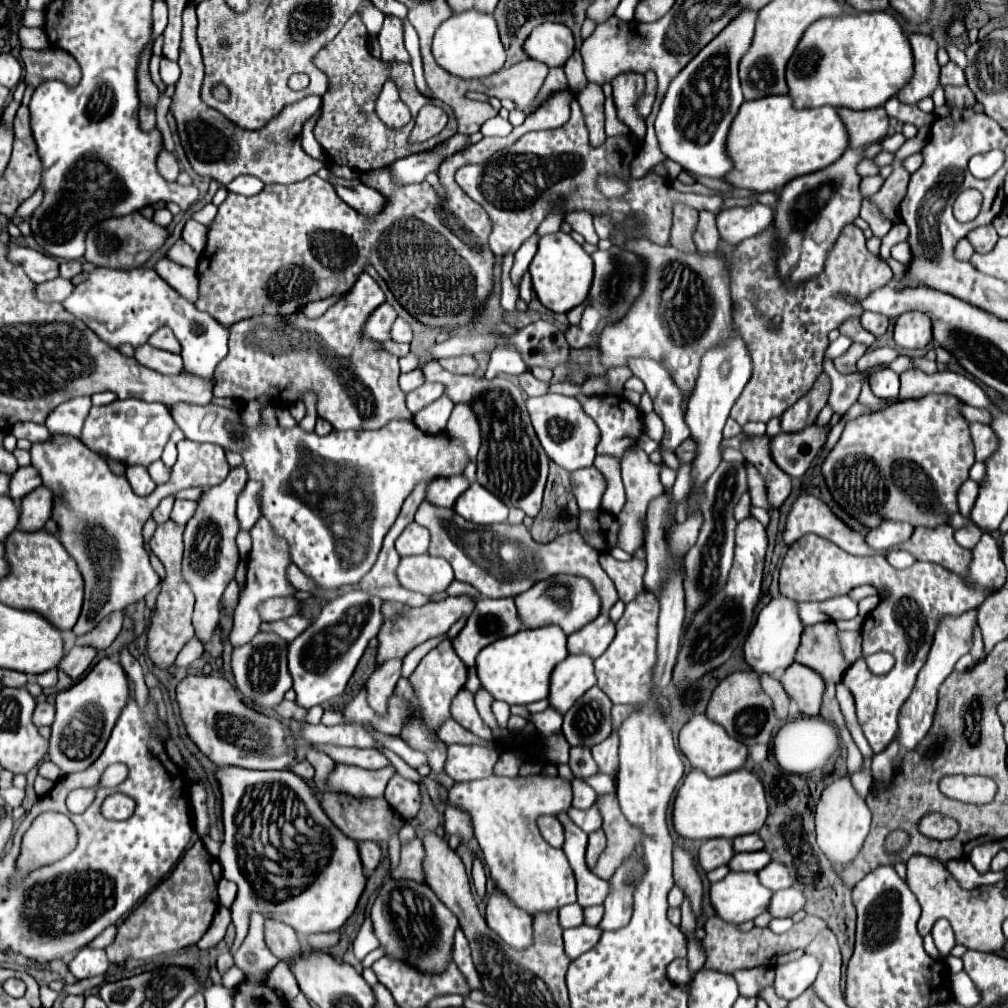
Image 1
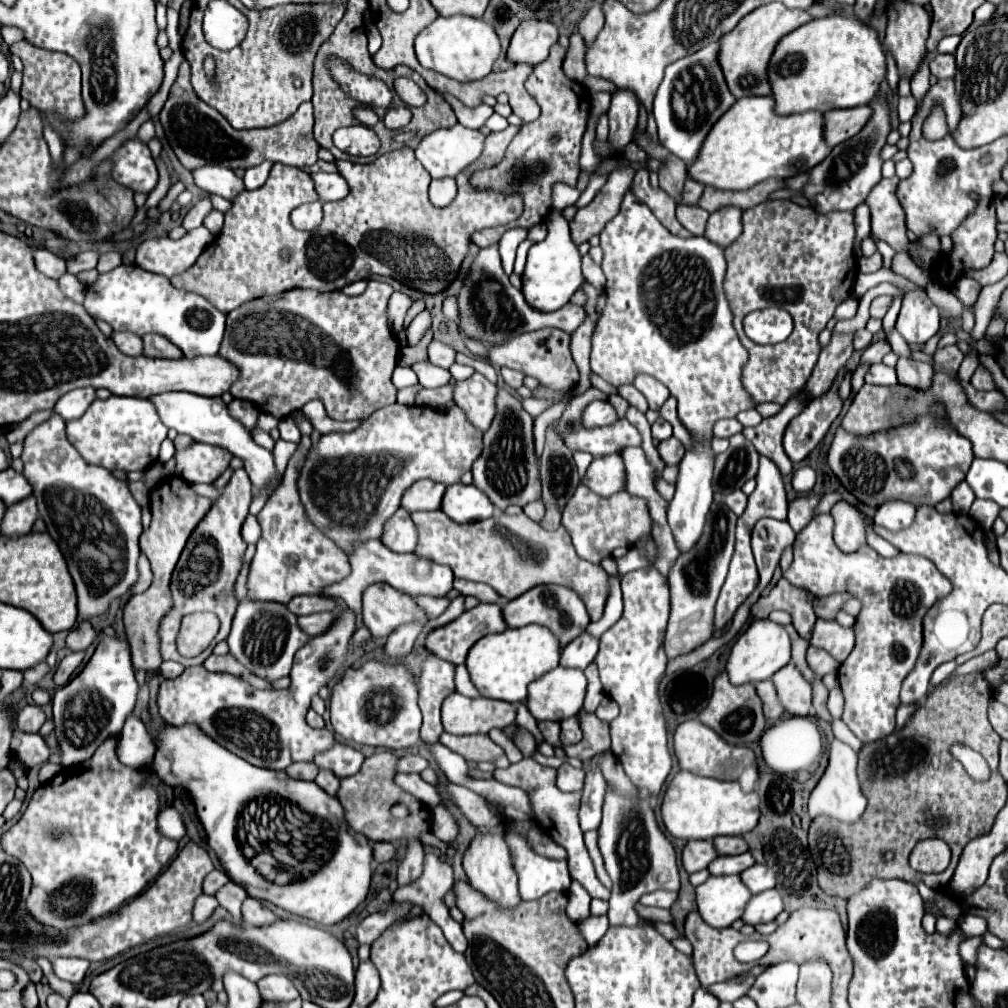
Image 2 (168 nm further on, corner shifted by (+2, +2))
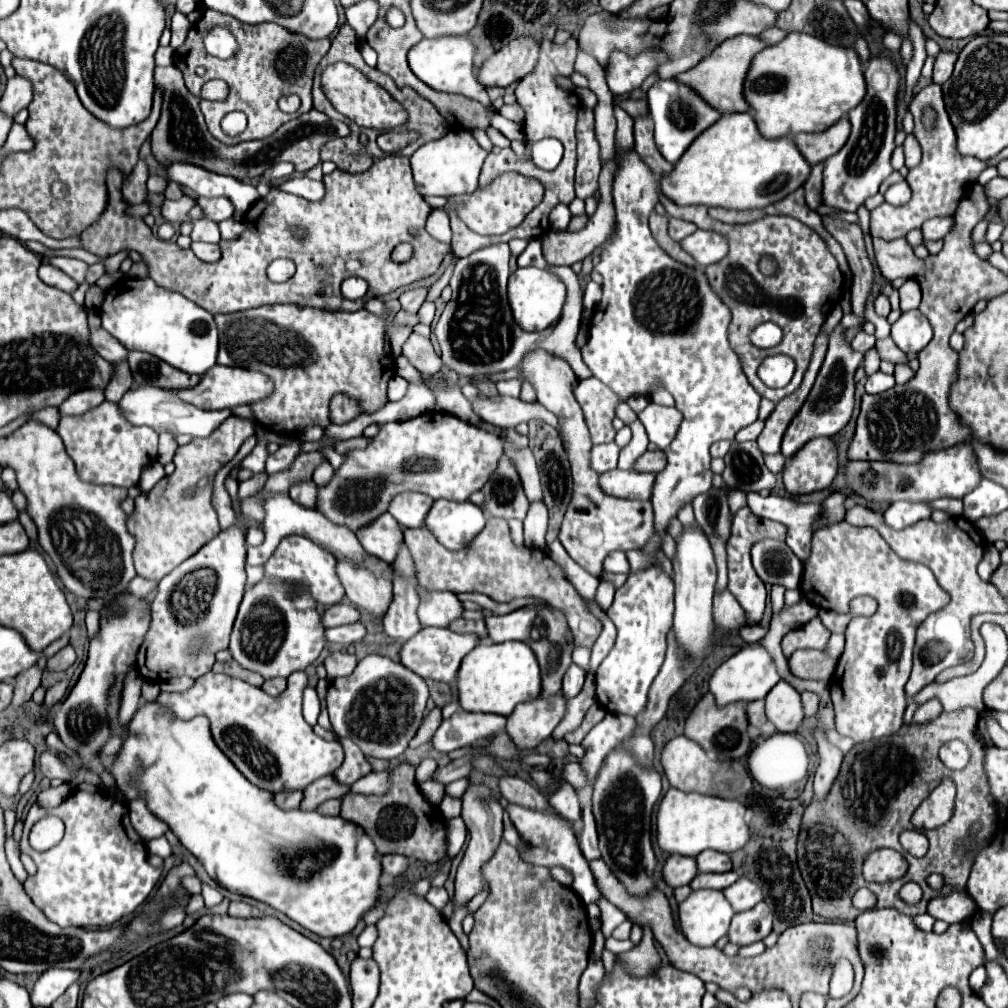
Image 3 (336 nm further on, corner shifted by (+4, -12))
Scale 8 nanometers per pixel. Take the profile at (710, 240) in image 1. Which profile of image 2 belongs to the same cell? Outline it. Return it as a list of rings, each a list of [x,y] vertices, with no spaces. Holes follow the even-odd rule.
[[[678,206],[676,208],[676,218],[678,222],[690,230],[692,234],[704,234],[706,222],[708,222],[708,212],[702,210],[700,206]]]

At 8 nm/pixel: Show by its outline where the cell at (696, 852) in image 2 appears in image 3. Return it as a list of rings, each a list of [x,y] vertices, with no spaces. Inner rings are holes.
[[[672,854],[672,856],[666,860],[662,874],[664,874],[664,880],[666,880],[672,888],[690,884],[690,882],[694,880],[694,876],[698,874],[696,858],[688,858],[688,856]]]

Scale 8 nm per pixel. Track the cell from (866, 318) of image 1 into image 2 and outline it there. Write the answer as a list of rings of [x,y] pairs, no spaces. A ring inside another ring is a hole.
[[[878,296],[878,298],[874,298],[872,304],[870,304],[870,316],[872,318],[884,318],[884,314],[890,308],[890,304],[892,304],[892,296]]]

